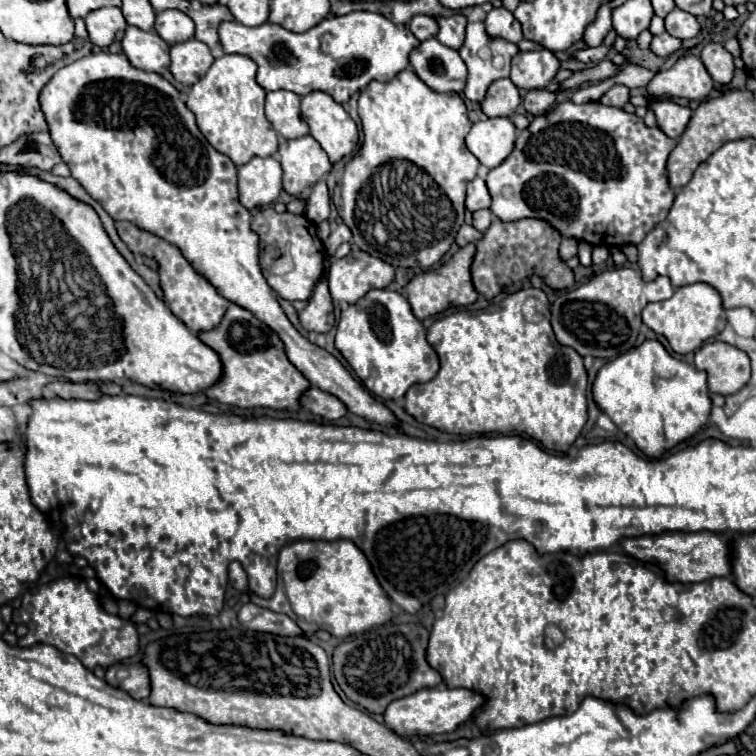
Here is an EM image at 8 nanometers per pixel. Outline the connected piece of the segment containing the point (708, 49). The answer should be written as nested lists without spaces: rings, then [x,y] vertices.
[[[720,43],[704,45],[700,59],[706,71],[710,73],[710,77],[714,79],[714,83],[720,83],[720,85],[730,83],[732,73],[734,73],[734,63],[732,63],[732,55],[724,49],[724,45]]]

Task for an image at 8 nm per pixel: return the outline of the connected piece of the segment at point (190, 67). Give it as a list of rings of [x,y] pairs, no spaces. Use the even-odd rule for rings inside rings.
[[[188,39],[184,43],[172,45],[170,57],[172,57],[170,71],[174,79],[182,85],[194,85],[200,77],[206,75],[206,71],[214,63],[208,45],[196,39]]]

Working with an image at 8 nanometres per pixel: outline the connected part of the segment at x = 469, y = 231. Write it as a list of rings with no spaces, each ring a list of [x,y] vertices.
[[[462,225],[460,227],[460,231],[458,231],[458,235],[456,235],[456,243],[460,245],[460,247],[464,247],[464,245],[468,245],[468,243],[476,243],[478,239],[482,237],[482,233],[478,233],[472,225]]]

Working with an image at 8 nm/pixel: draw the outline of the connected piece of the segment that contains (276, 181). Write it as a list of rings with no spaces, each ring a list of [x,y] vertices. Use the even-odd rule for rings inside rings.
[[[252,157],[240,167],[240,203],[246,209],[274,205],[282,191],[282,167],[276,157]]]

